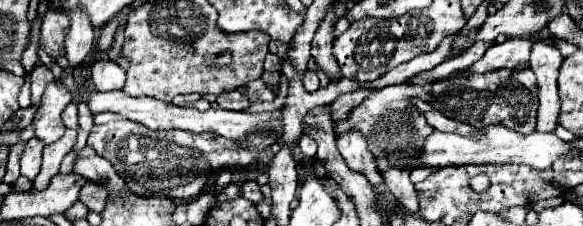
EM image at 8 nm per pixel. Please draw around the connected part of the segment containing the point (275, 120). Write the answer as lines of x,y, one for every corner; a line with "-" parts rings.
124,91
92,93
86,105
92,111
92,115
110,111
110,113
122,115
130,121
136,121
136,123
152,129
152,131
158,131
158,129
186,129
186,131
192,131
192,133
208,131
208,133
216,133
216,135
222,135
222,137
232,139
232,141
240,141
242,137
246,139
254,131
274,131
278,135
282,135
282,131
284,131
284,123
282,123
284,113
282,111
246,113
246,111
226,111
226,109
220,109
220,107
210,107
208,111
198,111
194,107
176,107
172,103
162,103
162,101
156,101
156,99
150,99
150,97
134,99
134,97
126,95

